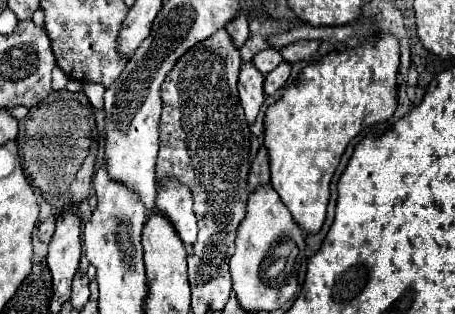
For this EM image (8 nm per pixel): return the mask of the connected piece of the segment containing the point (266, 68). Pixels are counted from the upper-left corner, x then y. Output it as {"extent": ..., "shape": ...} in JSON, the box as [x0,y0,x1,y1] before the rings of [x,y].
{"extent":[253,49,283,75],"shape":[[[263,49],[263,51],[259,51],[259,53],[253,57],[255,67],[257,67],[263,75],[271,73],[281,61],[283,61],[283,59],[281,59],[281,53],[275,51],[275,49]]]}

